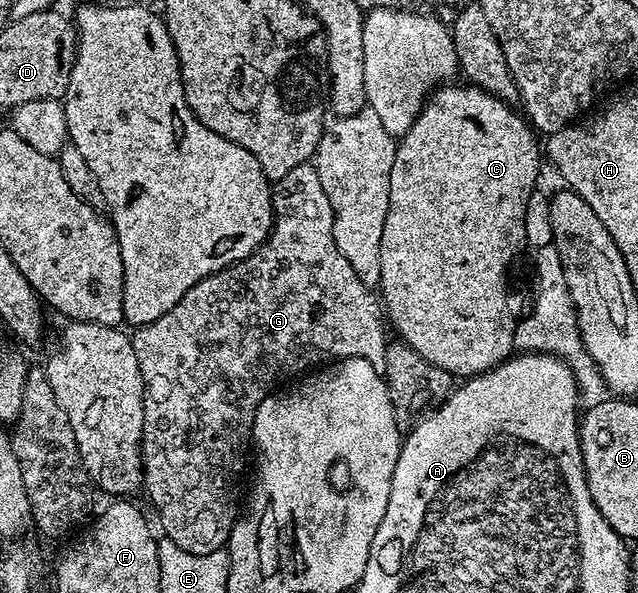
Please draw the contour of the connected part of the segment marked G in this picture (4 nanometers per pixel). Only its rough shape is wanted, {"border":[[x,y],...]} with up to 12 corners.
{"border":[[310,163],[270,233],[137,328],[165,538],[227,546],[282,375],[381,352]]}

